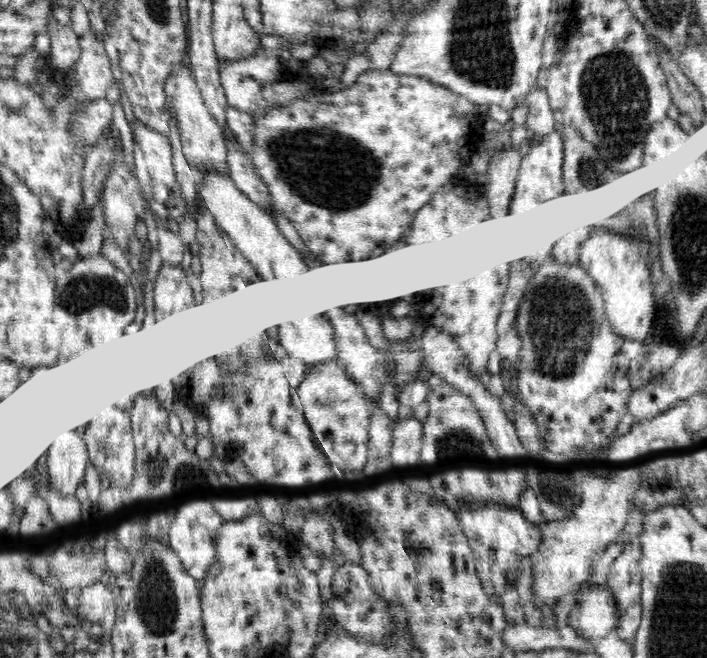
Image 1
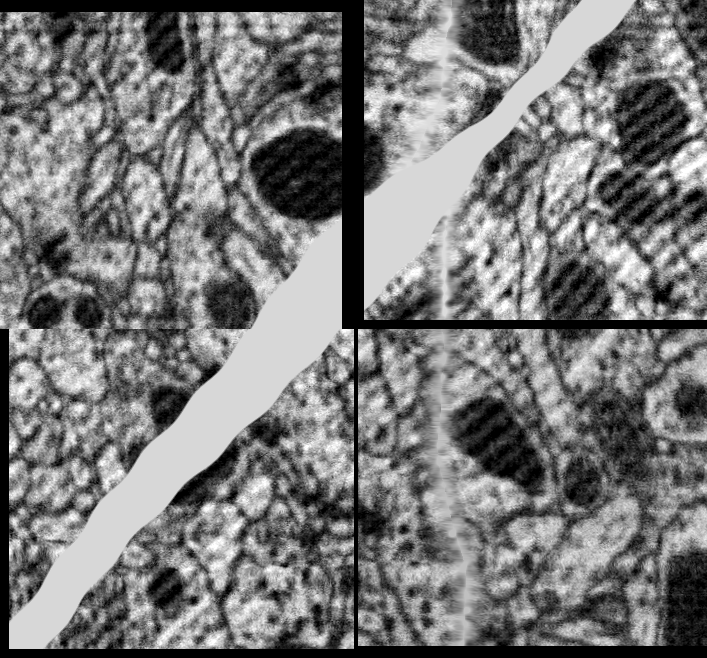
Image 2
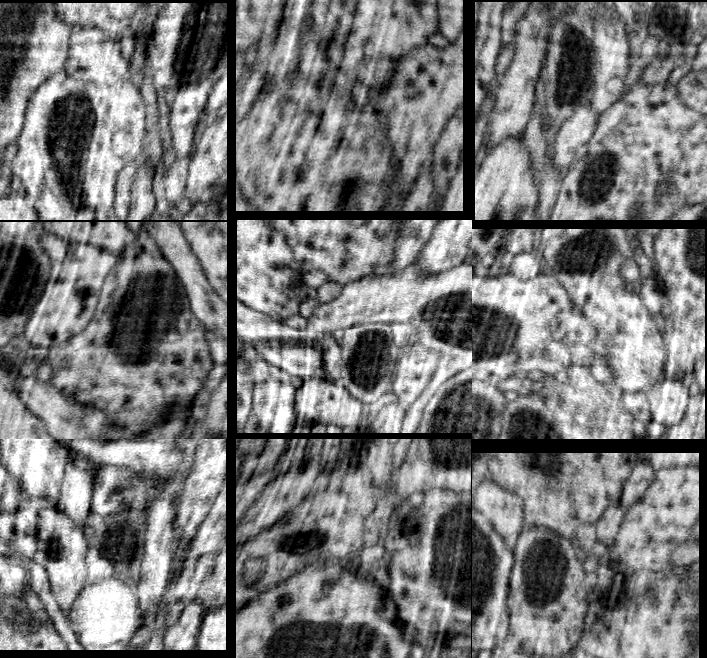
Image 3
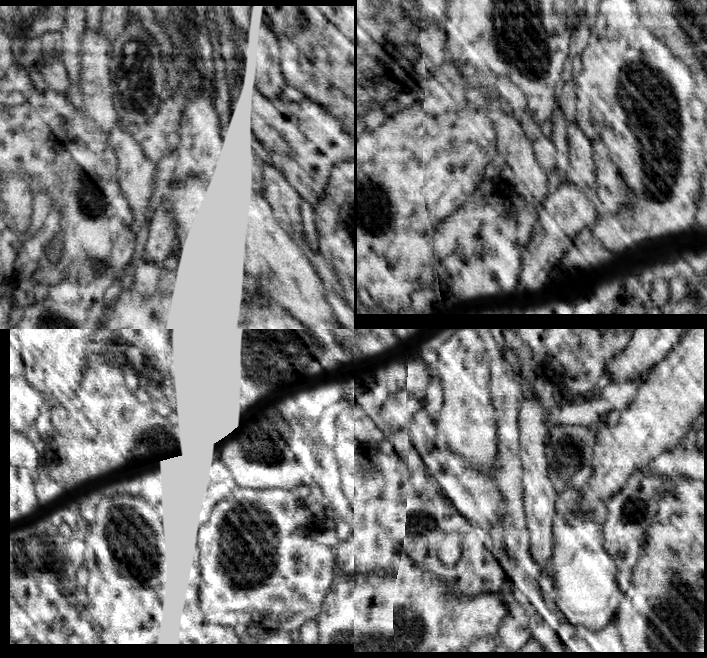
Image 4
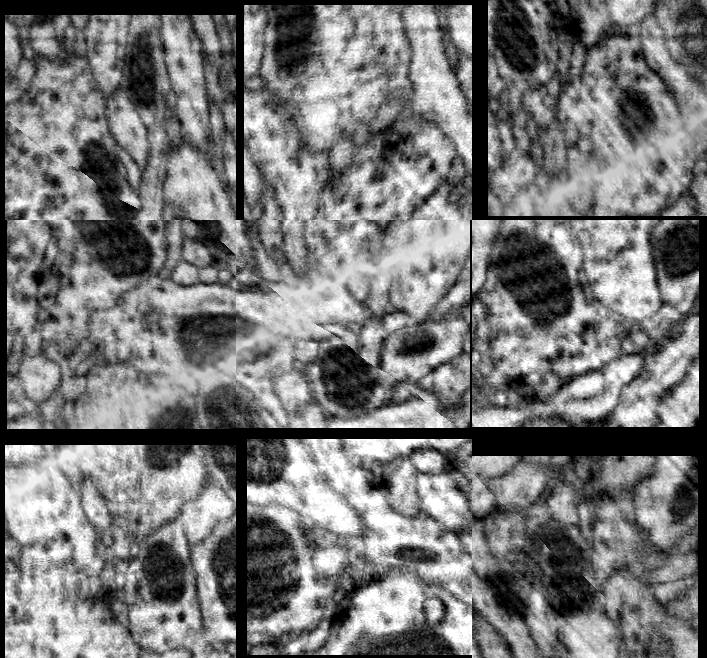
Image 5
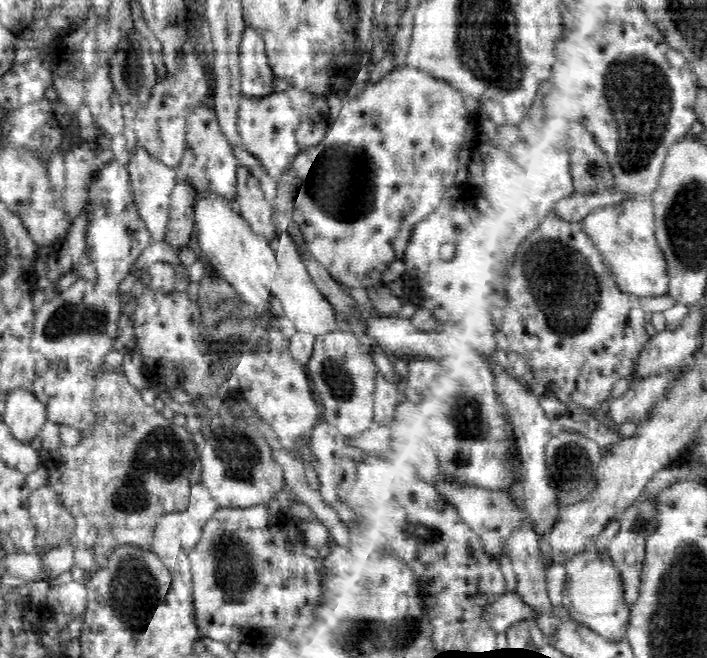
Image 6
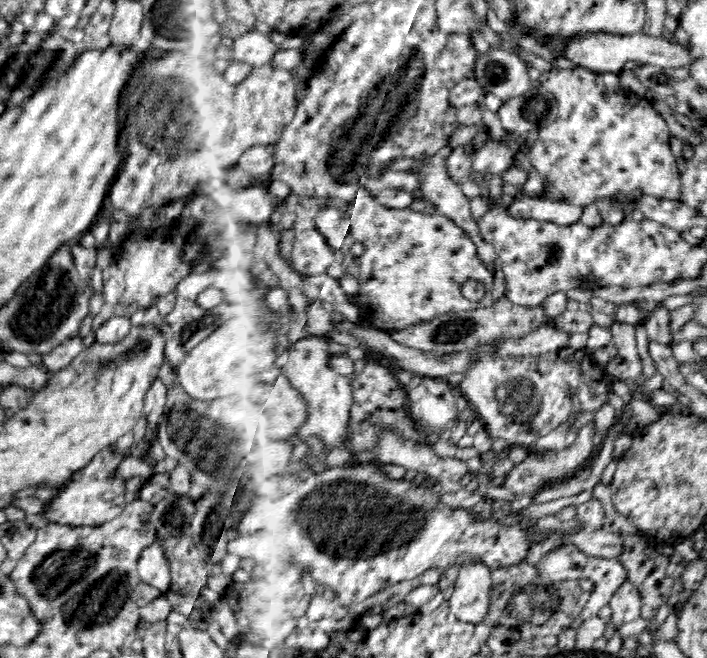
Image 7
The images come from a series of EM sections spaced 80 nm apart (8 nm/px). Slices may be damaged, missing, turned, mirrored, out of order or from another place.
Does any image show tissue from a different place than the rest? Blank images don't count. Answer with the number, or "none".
7

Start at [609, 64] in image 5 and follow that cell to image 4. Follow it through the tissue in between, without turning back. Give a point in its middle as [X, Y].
[640, 101]

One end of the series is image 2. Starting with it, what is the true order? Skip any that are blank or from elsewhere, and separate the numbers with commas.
2, 1, 6, 4, 3, 5

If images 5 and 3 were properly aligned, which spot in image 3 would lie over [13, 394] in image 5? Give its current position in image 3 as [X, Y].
[695, 416]

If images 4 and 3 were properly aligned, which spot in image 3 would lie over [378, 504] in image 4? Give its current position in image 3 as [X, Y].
[341, 493]

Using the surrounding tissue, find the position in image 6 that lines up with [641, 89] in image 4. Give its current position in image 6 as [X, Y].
[633, 82]

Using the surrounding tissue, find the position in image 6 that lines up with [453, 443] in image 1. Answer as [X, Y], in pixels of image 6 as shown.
[458, 397]

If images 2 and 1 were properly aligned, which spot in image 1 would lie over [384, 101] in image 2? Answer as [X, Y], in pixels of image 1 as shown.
[374, 111]

